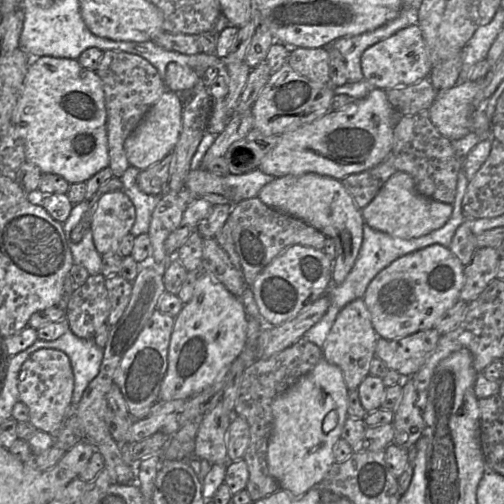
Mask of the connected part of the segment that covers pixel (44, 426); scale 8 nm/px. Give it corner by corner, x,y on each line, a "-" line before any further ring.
51,348
35,351
23,363
17,386
19,401
29,409
29,422
37,430
54,432
72,404
74,374
69,357
63,351

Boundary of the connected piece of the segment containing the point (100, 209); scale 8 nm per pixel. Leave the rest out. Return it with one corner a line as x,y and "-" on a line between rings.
123,191
104,194
93,213
91,230
99,254
118,253
121,240
131,232
135,207

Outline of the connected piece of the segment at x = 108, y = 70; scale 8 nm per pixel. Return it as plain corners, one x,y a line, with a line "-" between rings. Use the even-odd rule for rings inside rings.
104,51
95,72
101,79
105,97
109,168
114,177
121,178
130,166
124,151
125,140
167,87
157,69
148,60
128,52

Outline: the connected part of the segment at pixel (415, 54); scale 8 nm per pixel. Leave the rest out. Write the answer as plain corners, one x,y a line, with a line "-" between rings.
417,23
403,28
392,36
374,44
366,49
361,56
363,80
382,90
413,85
428,78
431,69
428,49

